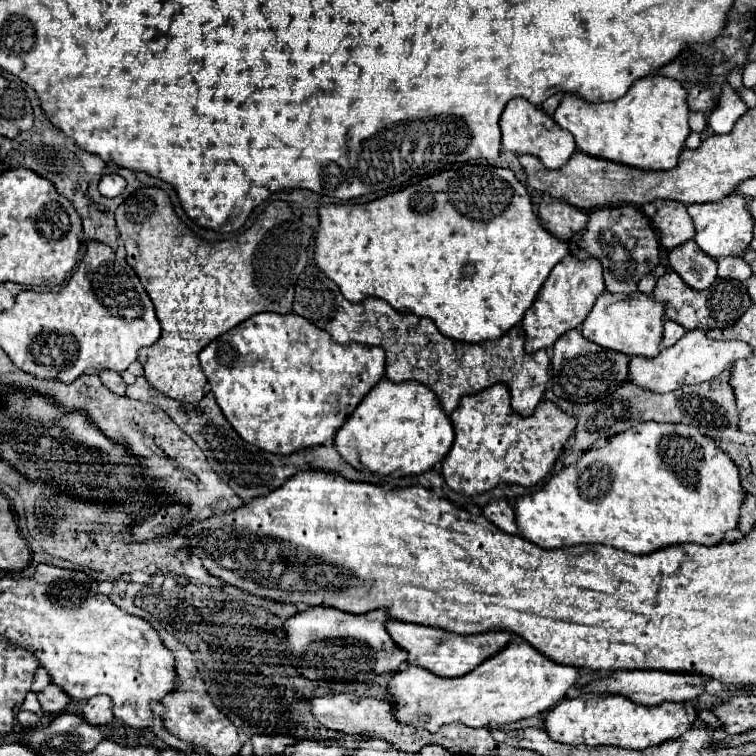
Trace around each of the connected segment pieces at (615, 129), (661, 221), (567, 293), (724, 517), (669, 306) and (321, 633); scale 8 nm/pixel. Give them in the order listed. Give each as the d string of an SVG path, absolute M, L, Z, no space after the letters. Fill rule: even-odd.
M650 74L630 86L626 96L614 102L590 104L578 96L566 94L554 112L554 120L574 134L578 152L608 158L640 170L670 170L678 162L688 128L686 90L674 78Z
M656 200L654 204L658 210L656 210L656 216L652 218L652 224L664 248L672 250L684 244L686 240L694 238L694 224L682 202Z
M572 254L564 256L562 262L558 262L554 270L550 272L532 308L528 308L522 318L522 328L526 332L524 350L528 354L534 354L538 350L550 348L562 334L566 334L568 330L574 330L586 320L596 298L604 292L606 288L602 282L602 264L596 258L578 260Z
M642 422L642 424L632 426L630 430L614 436L606 446L588 450L584 456L578 458L576 466L568 466L568 468L560 470L536 494L518 498L518 502L516 502L516 520L518 520L518 528L520 528L522 538L526 538L528 542L532 542L532 544L536 544L540 548L566 548L566 546L578 546L578 544L606 544L606 546L614 546L614 548L630 552L630 554L652 554L656 550L662 550L662 548L668 548L668 546L676 546L676 544L686 544L686 542L694 542L694 544L702 544L702 546L720 544L724 540L724 534L738 526L740 506L744 502L744 496L746 494L742 492L736 464L730 460L730 456L726 452L716 448L712 438L702 436L694 426L686 426L686 424Z
M670 272L670 274L664 274L662 278L658 278L652 298L658 302L664 302L666 304L664 316L672 322L678 322L686 330L694 330L694 328L702 328L702 330L722 328L724 330L724 328L730 328L752 304L744 282L716 278L706 290L692 290L690 286L686 286L682 282L682 278L678 278L676 272Z
M310 606L290 616L282 630L288 636L290 652L288 664L298 670L300 676L310 680L334 680L334 682L366 682L370 674L396 672L406 660L406 652L400 650L384 624L390 616L386 610L372 610L366 614L348 614L338 608ZM310 668L310 672L302 672Z

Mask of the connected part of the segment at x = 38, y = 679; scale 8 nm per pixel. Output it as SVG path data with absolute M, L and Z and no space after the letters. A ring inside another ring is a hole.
M36 668L36 672L34 672L34 682L32 682L32 692L40 692L40 690L46 688L50 682L52 682L52 680L50 680L50 676L46 674L46 670L44 670L44 668Z

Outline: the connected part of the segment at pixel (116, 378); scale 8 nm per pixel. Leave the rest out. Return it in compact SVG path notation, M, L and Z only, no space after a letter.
M104 370L104 372L100 372L100 380L102 380L102 384L104 384L110 392L114 392L114 394L118 394L118 396L122 396L122 394L126 392L126 384L124 384L122 376L116 374L116 372Z

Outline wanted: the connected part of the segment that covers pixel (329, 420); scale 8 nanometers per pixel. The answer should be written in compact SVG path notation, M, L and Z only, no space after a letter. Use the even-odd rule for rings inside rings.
M262 312L210 342L200 352L200 366L222 414L242 440L272 454L292 454L334 438L336 430L346 422L370 388L384 378L386 354L380 346L364 346L356 342L338 344L326 330L320 330L294 312Z

